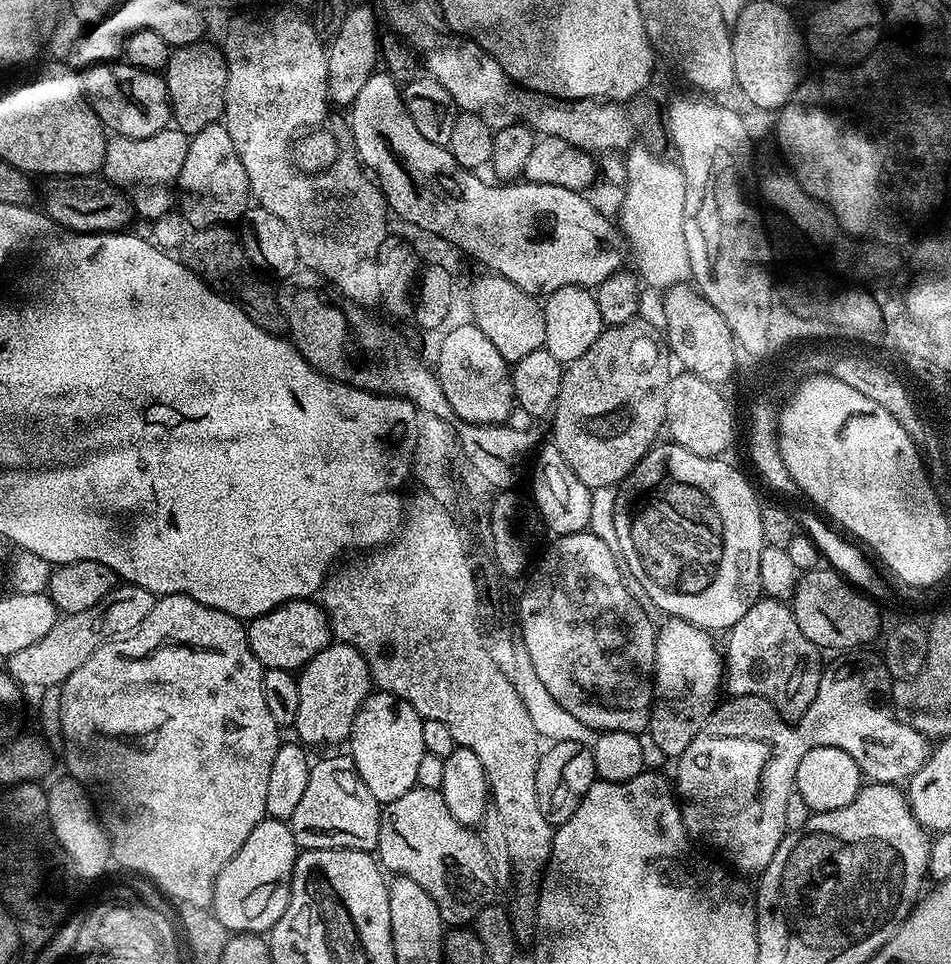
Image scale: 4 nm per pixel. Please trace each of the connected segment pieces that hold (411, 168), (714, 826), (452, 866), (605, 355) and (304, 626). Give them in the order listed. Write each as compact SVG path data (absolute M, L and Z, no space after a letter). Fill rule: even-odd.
M391 62L381 64L372 81L359 93L360 104L356 113L356 123L372 159L386 173L389 189L396 199L391 209L395 215L449 240L454 247L461 248L478 263L485 264L488 267L485 269L510 278L510 282L533 294L547 294L562 286L595 286L625 267L623 233L590 201L583 200L583 195L554 185L536 183L525 183L523 186L488 185L477 169L462 162L449 141L434 138L434 134L430 134L418 118L412 81L398 65Z
M734 696L725 699L725 701L725 704L723 701L712 711L712 716L708 719L707 724L704 725L704 730L696 735L694 742L690 742L690 746L686 746L686 750L675 761L676 780L674 776L674 788L678 793L679 799L682 801L680 813L684 819L684 829L688 831L688 835L692 837L693 841L700 843L701 840L702 843L709 844L710 847L724 852L725 858L723 857L723 859L737 873L749 874L748 872L753 872L753 874L759 874L764 871L766 866L770 866L770 858L774 858L774 850L778 850L778 846L782 842L784 833L788 828L788 823L786 822L786 802L790 799L790 794L795 789L798 762L802 762L806 745L796 733L795 727L789 721L782 719L776 707L766 698L761 696Z
M417 786L402 794L402 798L383 805L375 851L389 873L414 878L434 898L445 925L467 925L497 899L490 858L486 858L479 835L469 825L457 822L435 788Z
M637 318L630 322L622 322L621 324L605 327L599 338L594 342L594 346L590 346L590 350L586 350L586 354L582 354L582 358L578 358L574 363L565 367L562 374L562 386L558 390L556 407L550 413L550 421L552 420L552 436L550 436L550 440L551 443L558 446L562 458L566 458L570 470L574 470L574 474L578 474L578 482L582 482L591 489L616 488L627 480L628 475L639 466L640 459L657 443L658 437L656 435L662 432L662 429L665 427L666 394L668 393L668 384L672 381L674 375L673 369L668 369L668 360L670 364L670 349L665 337L662 335L661 329L651 325L650 322Z
M320 596L289 597L247 621L248 641L265 667L296 670L337 641L331 615Z

